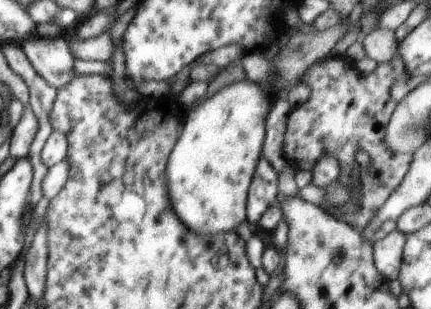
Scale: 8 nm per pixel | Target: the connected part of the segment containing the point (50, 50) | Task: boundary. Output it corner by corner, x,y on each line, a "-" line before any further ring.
62,35
55,38
31,37
20,44
34,68
57,89
67,87
75,77
75,58

